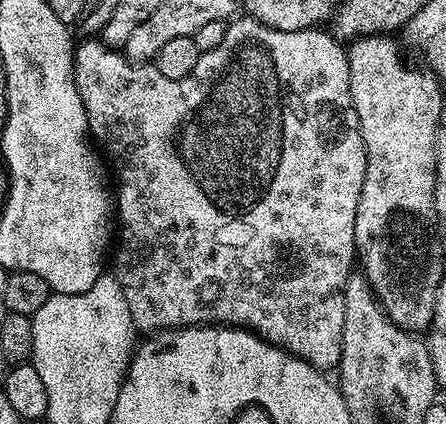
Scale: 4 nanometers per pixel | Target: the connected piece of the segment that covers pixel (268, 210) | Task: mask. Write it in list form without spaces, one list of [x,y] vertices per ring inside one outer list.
[[[244,17],[244,18],[245,18],[245,19],[237,19],[237,20],[235,20],[235,21],[234,21],[234,23],[232,23],[232,22],[230,22],[230,23],[229,23],[229,24],[228,24],[228,26],[226,26],[226,29],[225,29],[225,36],[224,36],[224,37],[223,37],[223,41],[219,41],[219,45],[215,45],[215,49],[211,49],[211,50],[210,50],[210,51],[206,51],[206,52],[204,52],[204,53],[203,53],[203,54],[201,54],[201,56],[200,56],[200,57],[199,57],[199,61],[198,61],[198,62],[197,62],[197,64],[196,64],[196,65],[195,65],[195,69],[194,69],[194,70],[193,70],[193,72],[192,72],[192,73],[190,73],[190,74],[189,74],[189,75],[188,75],[188,76],[187,76],[187,77],[183,77],[183,78],[182,78],[182,79],[168,79],[168,78],[167,78],[167,77],[163,77],[163,73],[159,73],[159,69],[158,69],[158,68],[157,68],[157,66],[155,66],[155,65],[150,65],[150,64],[149,64],[149,63],[135,63],[135,62],[133,62],[133,60],[131,60],[131,59],[127,59],[127,58],[125,58],[125,56],[124,56],[124,54],[122,54],[122,52],[121,52],[121,51],[120,51],[120,50],[110,50],[110,49],[109,49],[109,48],[108,48],[108,47],[106,47],[106,46],[105,46],[105,44],[104,44],[104,43],[102,43],[102,41],[101,41],[101,39],[100,39],[100,38],[97,38],[97,37],[89,37],[89,38],[86,38],[86,39],[85,39],[85,40],[84,40],[84,41],[85,41],[85,42],[86,42],[86,43],[81,43],[81,42],[78,42],[78,43],[77,43],[77,44],[76,44],[76,47],[75,47],[75,50],[74,50],[74,52],[73,52],[73,76],[74,76],[74,77],[75,77],[75,85],[76,85],[76,86],[77,86],[77,88],[78,88],[78,89],[79,89],[79,97],[80,97],[80,98],[81,98],[81,100],[82,100],[82,101],[83,101],[83,109],[84,109],[84,110],[85,110],[85,112],[86,112],[86,113],[87,113],[87,117],[88,117],[88,118],[89,118],[89,134],[90,134],[90,136],[92,136],[92,138],[93,138],[93,139],[94,139],[94,140],[96,140],[96,142],[97,142],[97,139],[98,139],[98,141],[99,141],[99,142],[101,142],[101,143],[102,143],[102,145],[103,145],[103,146],[105,146],[105,151],[106,151],[106,153],[107,153],[107,154],[109,154],[109,159],[110,159],[110,161],[111,161],[111,162],[113,162],[113,167],[114,167],[114,169],[115,169],[115,170],[117,170],[117,191],[116,191],[116,187],[115,187],[115,219],[116,219],[116,222],[117,222],[117,223],[118,223],[118,224],[119,224],[119,235],[120,235],[120,231],[121,231],[121,244],[119,244],[119,245],[118,245],[118,247],[117,247],[117,256],[115,256],[115,257],[114,257],[114,259],[113,259],[113,256],[112,256],[112,259],[111,259],[111,267],[112,267],[112,263],[113,263],[113,267],[114,267],[114,268],[113,268],[113,267],[112,267],[112,270],[113,270],[113,271],[114,271],[114,272],[115,272],[115,274],[116,274],[116,276],[117,276],[117,280],[118,280],[118,281],[119,281],[119,285],[120,285],[120,286],[121,286],[121,288],[122,288],[122,289],[123,289],[123,297],[127,297],[127,309],[131,309],[131,317],[132,317],[132,318],[133,318],[133,326],[134,326],[134,328],[136,328],[136,330],[137,330],[137,331],[138,331],[138,332],[141,332],[141,331],[145,331],[145,332],[144,332],[144,333],[153,333],[153,332],[156,332],[156,331],[157,331],[157,330],[158,330],[158,329],[168,329],[168,328],[171,328],[171,327],[196,327],[196,326],[198,326],[198,325],[228,325],[228,326],[230,326],[230,327],[244,327],[244,328],[245,328],[245,330],[247,330],[247,331],[252,331],[252,332],[253,332],[253,334],[255,334],[255,335],[260,335],[260,336],[261,336],[261,338],[262,338],[262,339],[265,339],[265,340],[267,340],[267,341],[268,341],[268,342],[269,342],[269,343],[275,343],[275,344],[278,344],[278,345],[280,345],[280,346],[282,346],[282,347],[284,347],[284,348],[285,348],[285,350],[286,350],[286,351],[288,351],[288,352],[289,352],[289,354],[290,354],[290,355],[297,355],[297,356],[298,356],[298,357],[299,357],[299,358],[301,358],[301,359],[305,359],[305,360],[306,360],[306,361],[308,361],[308,362],[309,362],[309,363],[310,363],[310,364],[311,364],[311,365],[312,365],[312,366],[313,366],[313,367],[320,367],[320,368],[322,368],[322,369],[330,369],[330,368],[329,368],[329,367],[333,367],[333,368],[336,368],[336,367],[337,367],[337,366],[338,366],[338,364],[340,364],[340,361],[341,361],[341,346],[342,346],[342,345],[343,345],[343,297],[344,297],[344,293],[345,293],[345,290],[346,290],[346,289],[347,289],[347,281],[348,281],[348,280],[349,280],[349,277],[350,277],[350,275],[352,275],[352,274],[354,274],[354,271],[355,271],[355,267],[353,267],[353,259],[354,259],[354,263],[355,263],[355,256],[356,256],[356,255],[357,255],[357,254],[358,254],[358,252],[357,252],[357,242],[356,242],[356,241],[355,241],[355,213],[356,213],[356,212],[357,212],[357,206],[358,206],[358,205],[359,205],[359,197],[360,197],[360,196],[361,196],[361,194],[362,194],[362,193],[363,193],[363,177],[364,177],[364,176],[365,176],[365,174],[366,174],[366,173],[367,173],[367,149],[366,149],[366,148],[365,148],[365,146],[364,146],[364,145],[363,145],[363,133],[362,133],[362,132],[361,132],[361,126],[360,126],[360,125],[359,125],[359,117],[358,117],[358,116],[357,116],[357,114],[356,114],[356,113],[355,113],[355,109],[354,109],[354,108],[353,108],[353,98],[352,98],[352,97],[351,97],[351,85],[350,85],[350,84],[349,84],[349,56],[348,56],[348,54],[347,54],[347,51],[346,51],[346,48],[345,48],[345,47],[344,47],[344,46],[342,46],[342,44],[341,44],[341,43],[340,43],[340,42],[338,42],[338,40],[337,40],[337,39],[336,39],[336,38],[334,38],[334,36],[333,36],[333,35],[332,35],[332,34],[330,34],[330,32],[329,32],[329,31],[328,31],[328,30],[325,30],[325,29],[310,29],[310,30],[308,30],[308,31],[280,31],[280,30],[279,30],[279,29],[271,29],[271,28],[270,28],[270,27],[268,27],[268,26],[267,26],[267,25],[263,25],[263,24],[262,24],[262,23],[261,23],[261,22],[259,22],[259,21],[258,21],[258,19],[254,19],[254,18],[252,18],[252,17]]]

